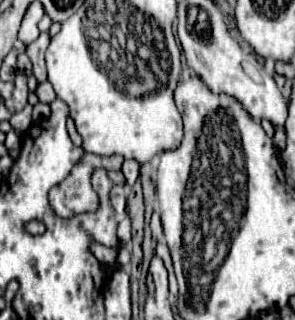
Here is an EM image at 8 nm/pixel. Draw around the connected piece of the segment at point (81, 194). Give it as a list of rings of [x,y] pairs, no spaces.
[[[85,153],[79,163],[71,169],[65,181],[49,191],[49,203],[57,217],[73,217],[87,211],[99,209],[99,195],[91,189],[91,175],[95,169],[121,169],[123,157],[111,155],[101,157]]]

